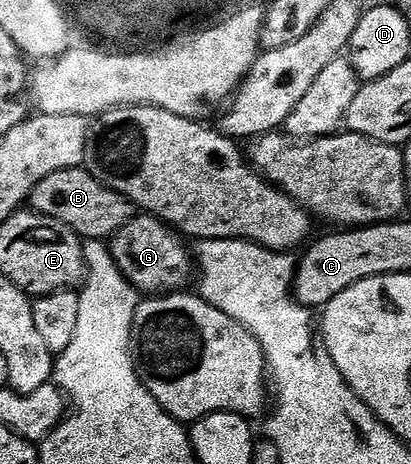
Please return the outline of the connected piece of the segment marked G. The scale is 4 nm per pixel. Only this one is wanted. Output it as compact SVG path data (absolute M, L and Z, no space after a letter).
M135 216L109 239L110 254L120 272L135 290L146 296L161 296L181 291L192 274L192 254L186 251L183 235L153 216Z

